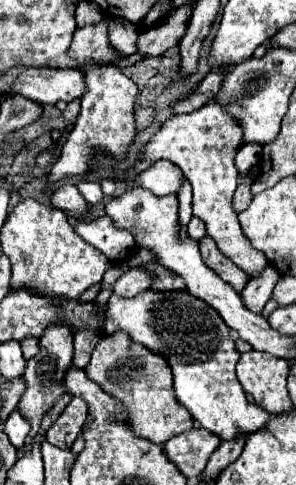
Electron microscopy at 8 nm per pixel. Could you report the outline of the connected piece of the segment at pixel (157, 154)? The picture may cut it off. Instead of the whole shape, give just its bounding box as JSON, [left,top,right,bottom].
[143,102,267,278]

